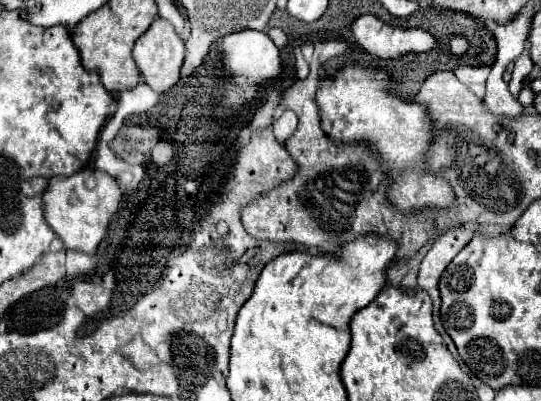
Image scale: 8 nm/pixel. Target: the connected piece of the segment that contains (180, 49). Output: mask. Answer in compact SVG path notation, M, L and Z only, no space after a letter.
M157 18L149 26L149 30L135 42L133 56L135 56L137 68L141 70L145 82L155 92L163 94L163 92L167 92L171 86L175 86L179 82L179 70L181 70L183 60L185 60L185 42L179 38L179 34L171 26L171 22L167 22L163 18Z

